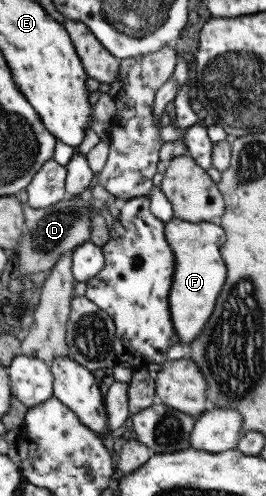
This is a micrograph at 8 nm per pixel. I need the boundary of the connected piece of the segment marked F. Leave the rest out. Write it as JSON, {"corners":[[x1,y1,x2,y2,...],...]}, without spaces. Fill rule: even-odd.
{"corners":[[171,218,164,223,164,238,174,257,174,270,168,295,171,325,180,339,180,344,188,344,205,327,223,285,225,264,218,251,225,234,215,220,188,222]]}

